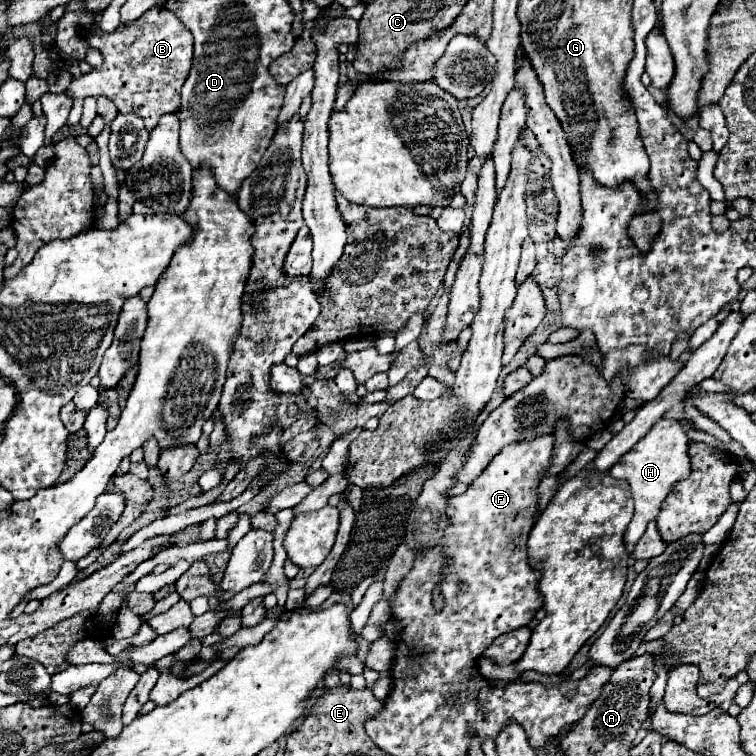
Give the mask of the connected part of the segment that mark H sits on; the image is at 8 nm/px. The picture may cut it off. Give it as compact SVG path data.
M660 419L638 443L636 449L630 449L612 469L610 475L614 479L624 479L630 485L630 493L634 499L634 517L626 529L624 543L628 547L636 545L636 541L644 535L646 525L656 519L658 509L664 501L664 497L672 491L672 487L688 477L690 469L690 457L688 457L688 443L684 429L676 419Z

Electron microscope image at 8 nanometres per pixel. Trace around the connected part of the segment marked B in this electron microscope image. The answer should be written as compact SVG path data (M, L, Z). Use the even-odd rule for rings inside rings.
M152 7L148 9L140 19L136 19L132 25L126 25L122 29L116 29L112 33L104 33L100 29L94 29L88 35L88 45L94 45L102 51L104 63L100 69L94 69L78 79L74 79L66 91L72 99L84 99L84 97L100 97L106 95L114 101L116 109L120 113L134 113L144 119L144 125L148 131L152 131L158 125L158 119L166 113L176 113L180 109L180 89L190 73L192 67L192 33L180 23L178 17L174 17L164 7Z

